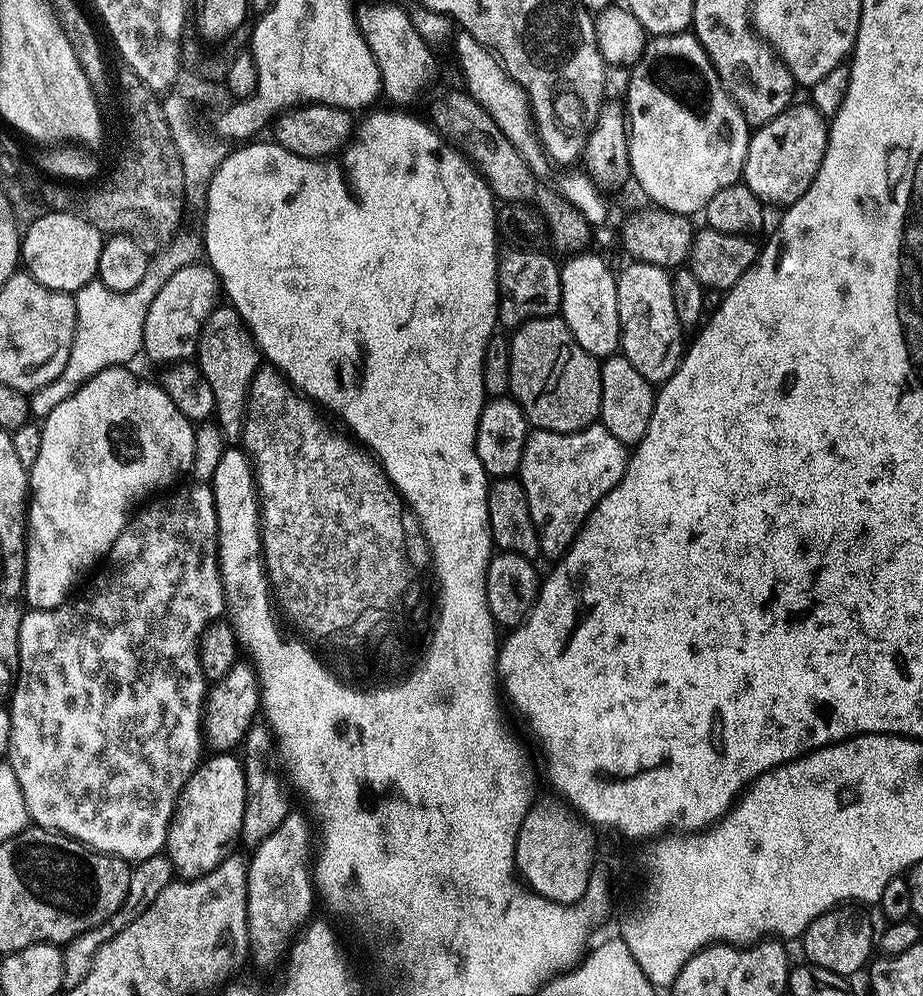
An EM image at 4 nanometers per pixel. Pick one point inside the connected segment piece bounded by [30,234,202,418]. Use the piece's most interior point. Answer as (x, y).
(110, 325)

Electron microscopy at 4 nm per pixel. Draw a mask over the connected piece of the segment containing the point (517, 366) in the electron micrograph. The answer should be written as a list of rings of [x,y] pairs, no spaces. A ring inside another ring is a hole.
[[[543,316],[521,324],[511,333],[510,343],[510,396],[519,404],[533,429],[545,432],[581,432],[597,423],[602,406],[601,361],[592,356],[574,338],[563,316]]]

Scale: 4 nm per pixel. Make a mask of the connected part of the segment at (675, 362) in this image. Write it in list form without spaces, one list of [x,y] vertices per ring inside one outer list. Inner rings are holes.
[[[628,262],[616,278],[618,318],[620,319],[619,351],[653,386],[659,386],[676,373],[686,351],[686,329],[674,310],[674,290],[669,269],[653,264]]]

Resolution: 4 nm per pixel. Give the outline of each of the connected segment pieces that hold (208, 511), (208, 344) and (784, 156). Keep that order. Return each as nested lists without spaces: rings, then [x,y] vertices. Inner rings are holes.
[[[192,482],[189,488],[179,488],[156,498],[161,500],[153,499],[145,503],[129,519],[128,525],[124,527],[122,534],[118,534],[114,546],[109,550],[106,563],[95,573],[96,581],[77,600],[72,598],[56,608],[37,608],[21,615],[20,667],[10,692],[12,721],[6,763],[18,777],[18,786],[22,786],[22,798],[26,798],[29,821],[35,827],[50,828],[53,832],[70,836],[98,852],[106,852],[129,862],[139,862],[165,851],[168,825],[176,815],[180,791],[202,763],[200,751],[205,751],[206,748],[206,740],[202,735],[206,679],[199,660],[200,641],[208,625],[217,623],[226,612],[224,580],[220,576],[216,547],[216,503],[212,497],[212,489],[207,483],[199,482]]]
[[[218,306],[208,315],[196,342],[195,359],[200,373],[214,392],[216,409],[215,423],[229,441],[236,442],[244,434],[244,418],[248,410],[248,391],[257,368],[261,367],[262,357],[252,333],[244,320],[231,306]]]
[[[793,103],[778,118],[755,129],[748,141],[742,180],[765,205],[794,203],[814,182],[818,166],[826,154],[829,125],[811,103]]]

